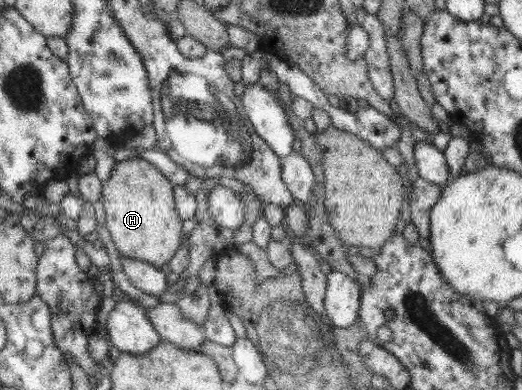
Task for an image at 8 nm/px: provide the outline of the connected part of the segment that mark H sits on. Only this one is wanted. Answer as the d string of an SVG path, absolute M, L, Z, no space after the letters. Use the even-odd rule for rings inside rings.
M142 158L115 162L110 177L103 182L100 201L105 211L105 227L123 257L161 267L179 251L183 219L176 210L174 187L153 164Z

